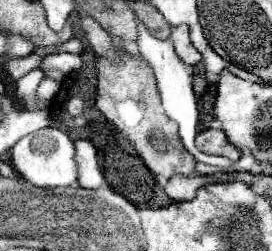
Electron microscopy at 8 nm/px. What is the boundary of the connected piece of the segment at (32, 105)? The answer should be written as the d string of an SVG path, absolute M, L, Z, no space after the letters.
M35 69L17 81L16 95L28 110L38 111L48 108L48 103L34 98L40 84L40 78L44 76L45 74L40 69Z

